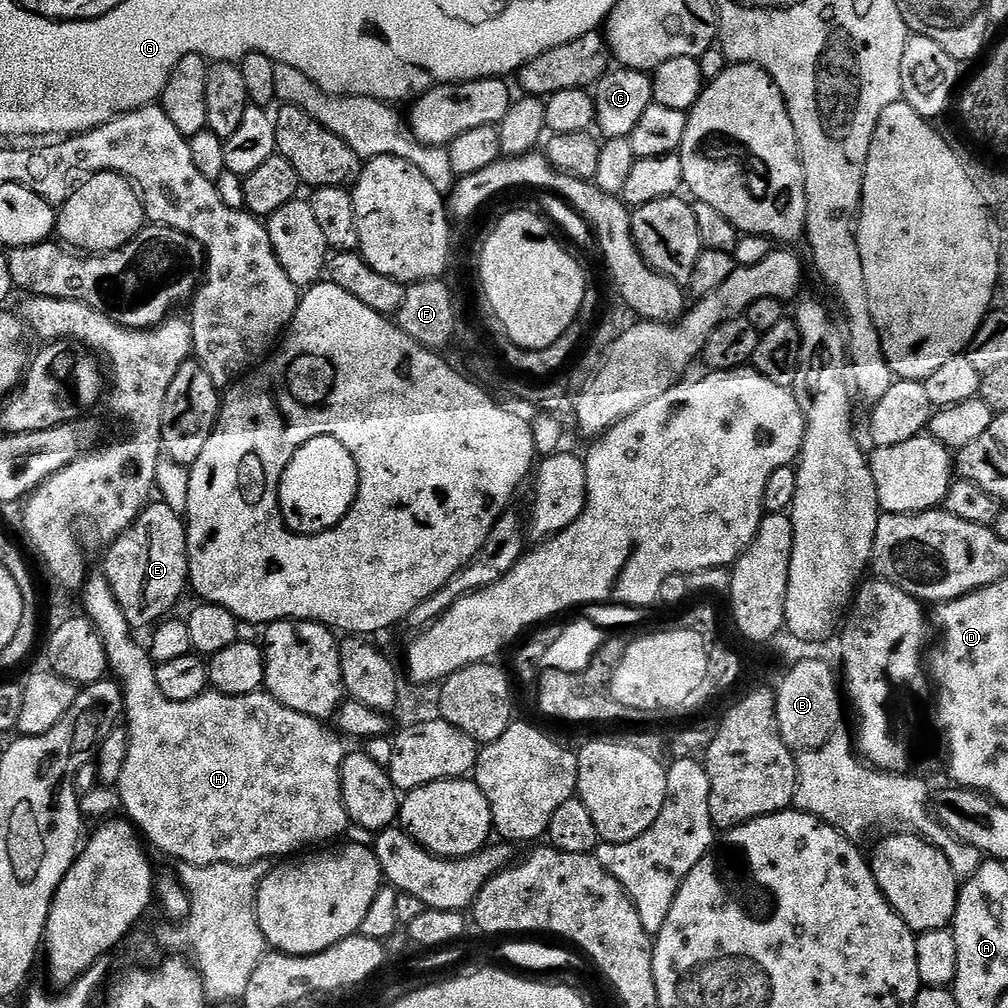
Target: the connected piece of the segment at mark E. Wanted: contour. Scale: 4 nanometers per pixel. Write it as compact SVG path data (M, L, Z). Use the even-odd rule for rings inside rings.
M152 502L140 517L106 549L102 575L114 590L122 614L133 629L151 629L165 619L180 600L188 582L188 530L181 513L170 510L162 502Z

